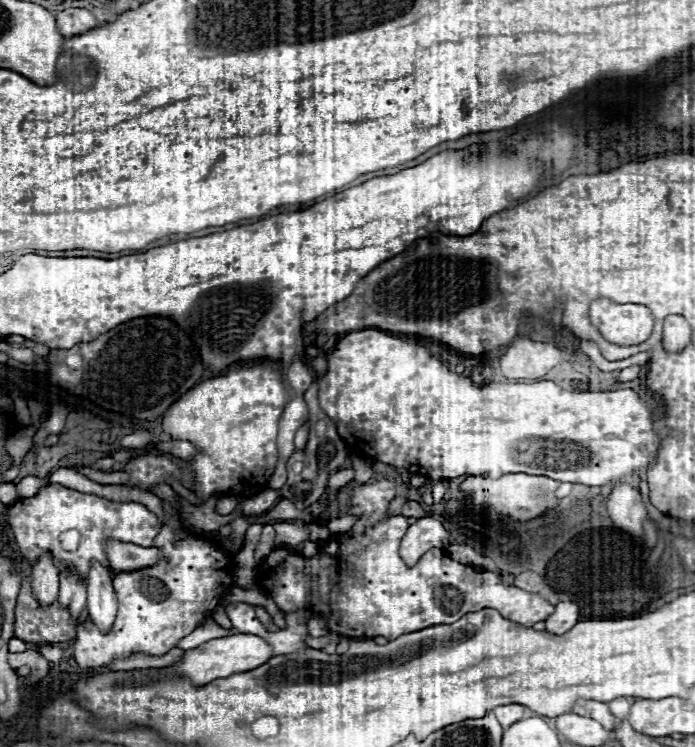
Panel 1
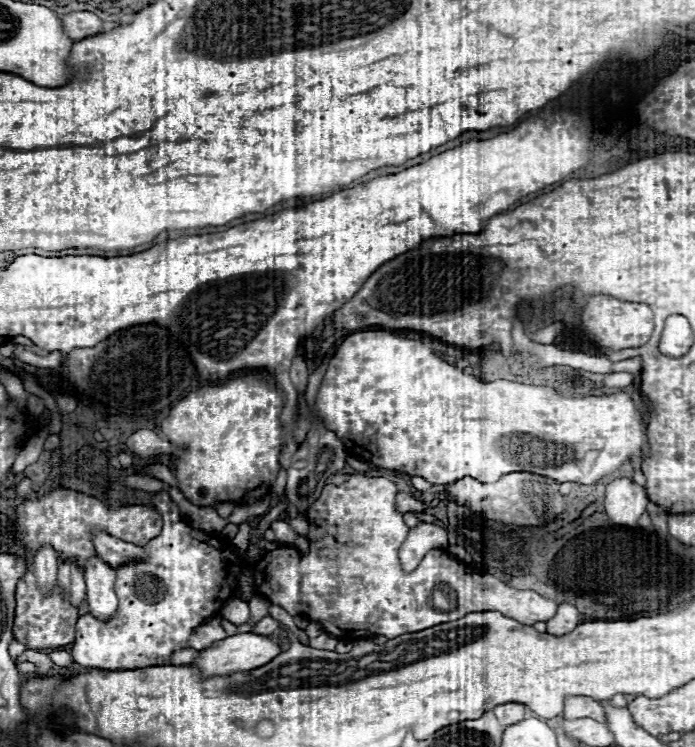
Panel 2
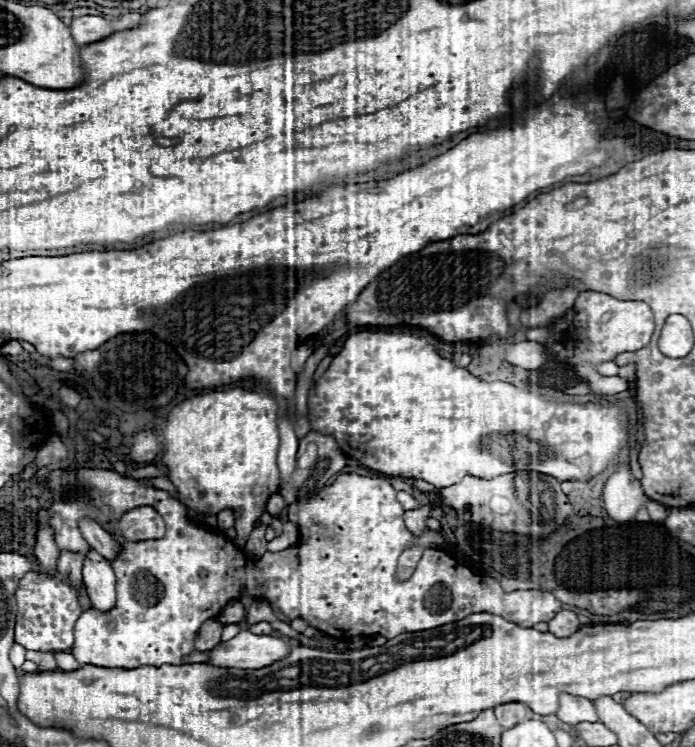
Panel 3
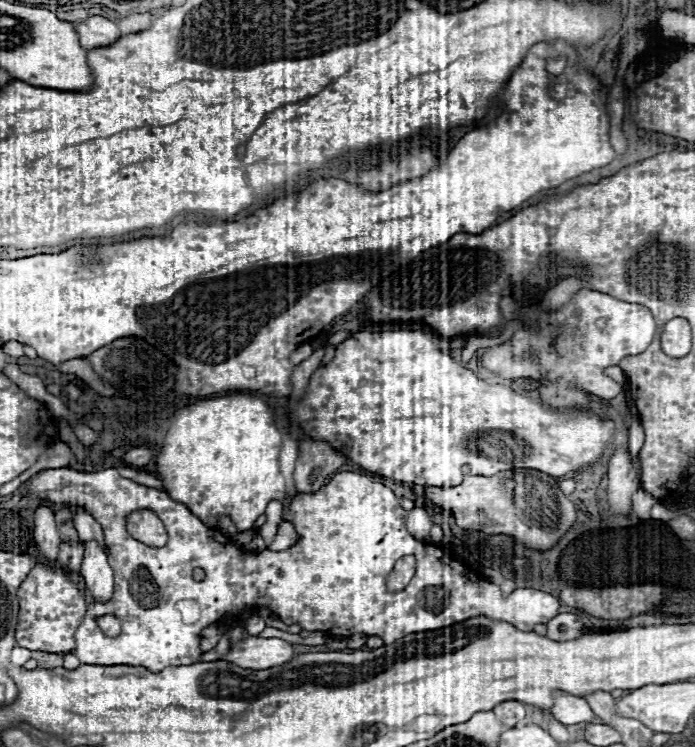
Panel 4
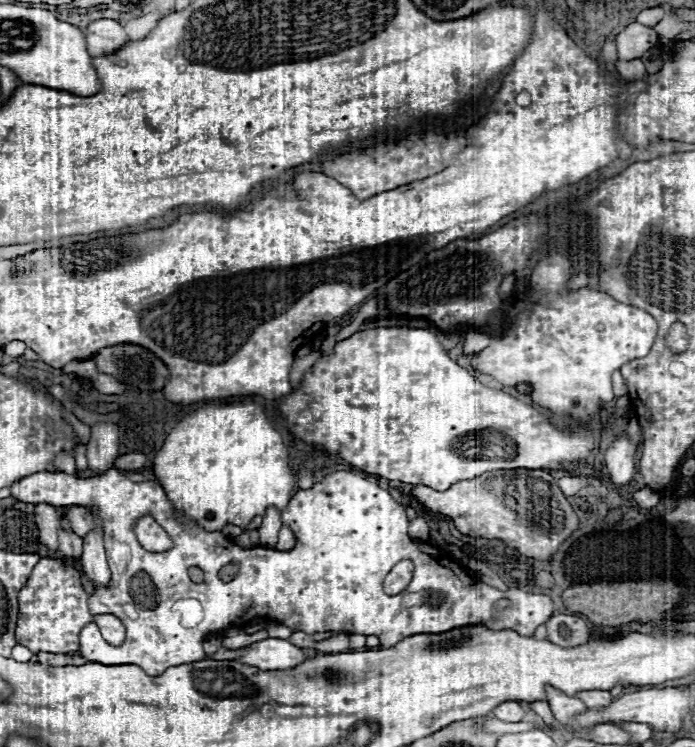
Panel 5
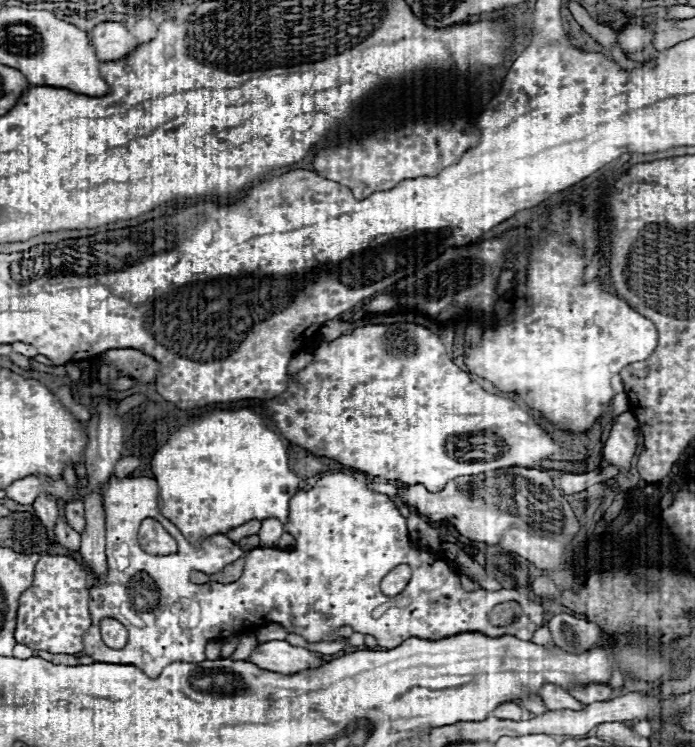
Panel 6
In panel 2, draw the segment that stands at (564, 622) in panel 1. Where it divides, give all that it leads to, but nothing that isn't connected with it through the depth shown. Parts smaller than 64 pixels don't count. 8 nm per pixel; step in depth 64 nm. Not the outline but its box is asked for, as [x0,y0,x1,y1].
[548,604,580,636]

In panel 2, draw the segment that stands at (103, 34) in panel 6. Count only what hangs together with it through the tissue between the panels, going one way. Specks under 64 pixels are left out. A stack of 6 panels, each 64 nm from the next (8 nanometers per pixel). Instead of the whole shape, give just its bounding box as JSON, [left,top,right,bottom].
[62,12,104,42]

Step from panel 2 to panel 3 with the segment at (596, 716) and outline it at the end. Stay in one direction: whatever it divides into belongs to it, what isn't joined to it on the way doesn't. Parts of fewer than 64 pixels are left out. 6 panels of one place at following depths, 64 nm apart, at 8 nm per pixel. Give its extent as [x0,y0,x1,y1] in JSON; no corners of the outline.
[556,694,598,726]

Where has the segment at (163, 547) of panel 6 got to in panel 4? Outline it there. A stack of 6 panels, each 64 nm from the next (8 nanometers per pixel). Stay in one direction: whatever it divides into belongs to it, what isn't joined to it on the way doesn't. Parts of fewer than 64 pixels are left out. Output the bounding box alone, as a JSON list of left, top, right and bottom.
[128,510,168,546]

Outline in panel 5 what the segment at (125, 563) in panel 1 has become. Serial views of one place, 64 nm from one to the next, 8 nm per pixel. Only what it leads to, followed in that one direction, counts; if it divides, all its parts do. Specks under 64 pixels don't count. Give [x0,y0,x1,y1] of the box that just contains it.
[66,506,94,536]

